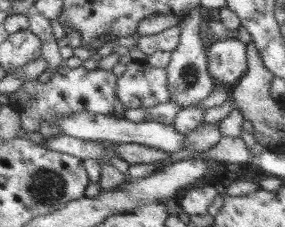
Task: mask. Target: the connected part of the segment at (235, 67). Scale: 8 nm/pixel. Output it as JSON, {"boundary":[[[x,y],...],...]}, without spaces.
{"boundary":[[[227,38],[207,45],[209,71],[217,83],[234,85],[249,71],[248,44]]]}

